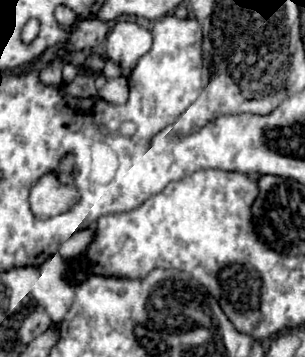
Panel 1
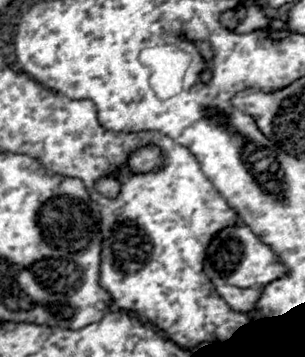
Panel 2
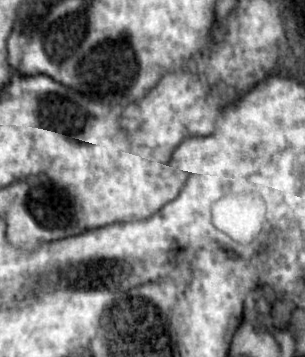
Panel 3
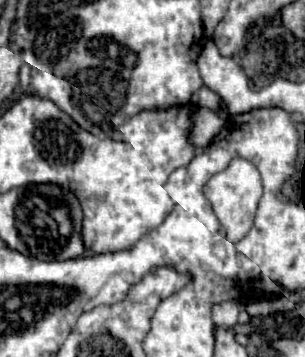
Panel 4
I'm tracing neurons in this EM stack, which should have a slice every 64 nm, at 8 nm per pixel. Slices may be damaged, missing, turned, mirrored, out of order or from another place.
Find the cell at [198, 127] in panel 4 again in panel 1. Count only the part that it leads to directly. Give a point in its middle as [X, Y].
[70, 248]

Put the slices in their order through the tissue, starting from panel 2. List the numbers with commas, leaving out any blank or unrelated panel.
2, 3, 1, 4

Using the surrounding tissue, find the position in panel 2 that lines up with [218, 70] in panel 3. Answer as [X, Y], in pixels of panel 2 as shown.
[32, 121]

